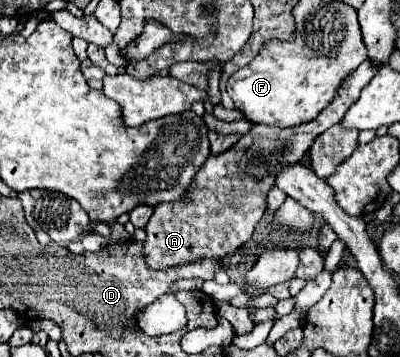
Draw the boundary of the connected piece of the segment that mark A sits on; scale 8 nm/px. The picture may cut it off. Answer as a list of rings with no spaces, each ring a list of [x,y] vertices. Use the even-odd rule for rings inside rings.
[[[364,61],[340,87],[338,97],[318,119],[302,123],[302,127],[266,127],[252,125],[240,141],[222,155],[210,155],[194,179],[194,187],[184,203],[160,203],[146,225],[146,241],[142,255],[146,265],[154,271],[196,263],[200,259],[224,259],[234,255],[246,241],[250,241],[254,227],[266,211],[266,195],[274,187],[276,177],[284,165],[300,163],[314,139],[328,127],[340,123],[350,105],[360,97],[362,87],[376,75],[378,67]]]

